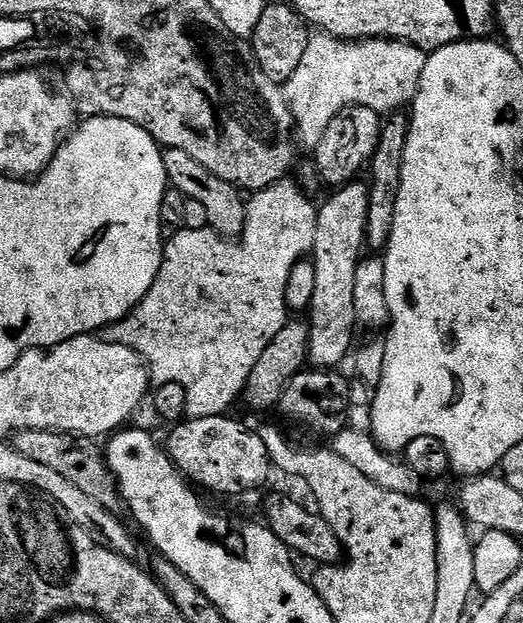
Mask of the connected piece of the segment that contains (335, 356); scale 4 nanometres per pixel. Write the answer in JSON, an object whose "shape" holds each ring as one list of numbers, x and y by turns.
{"shape":[[352,180,336,189,335,194,324,206,317,210,317,232,315,233,315,275,311,282,311,318,309,325,311,336,309,338,309,352,307,353,310,365,320,370,335,370,343,361,348,361,355,342,355,322,360,321,361,315,355,307,355,285,357,284,357,268,364,257,365,243,367,242,367,209,371,199,368,183]]}

